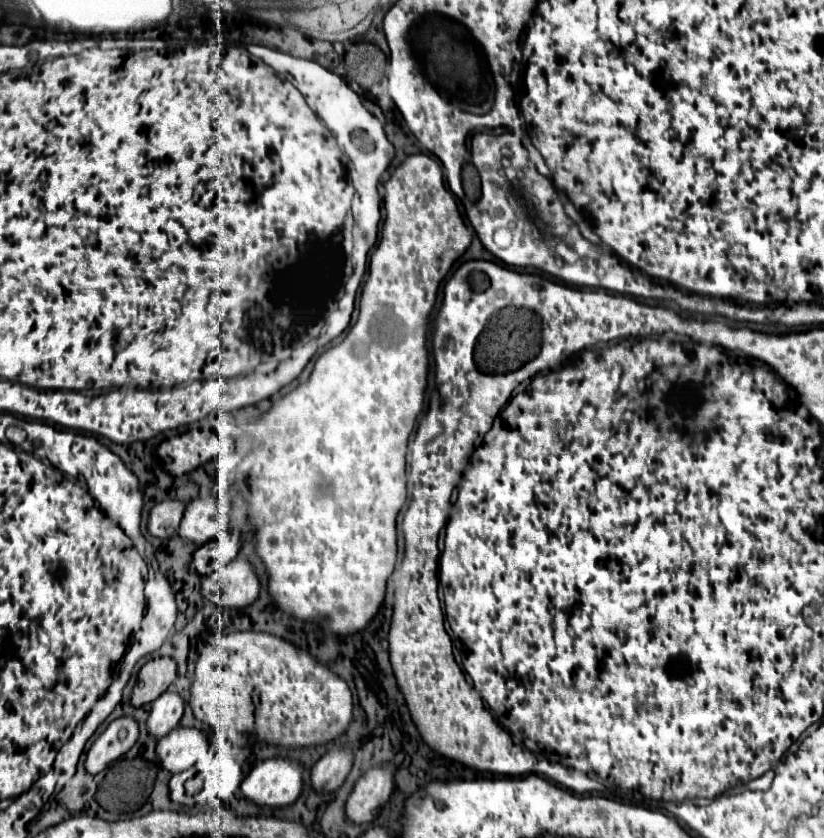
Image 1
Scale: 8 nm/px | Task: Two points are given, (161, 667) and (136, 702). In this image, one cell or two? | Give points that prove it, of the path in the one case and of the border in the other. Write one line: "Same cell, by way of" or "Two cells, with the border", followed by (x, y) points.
Same cell, by way of (154, 687)

